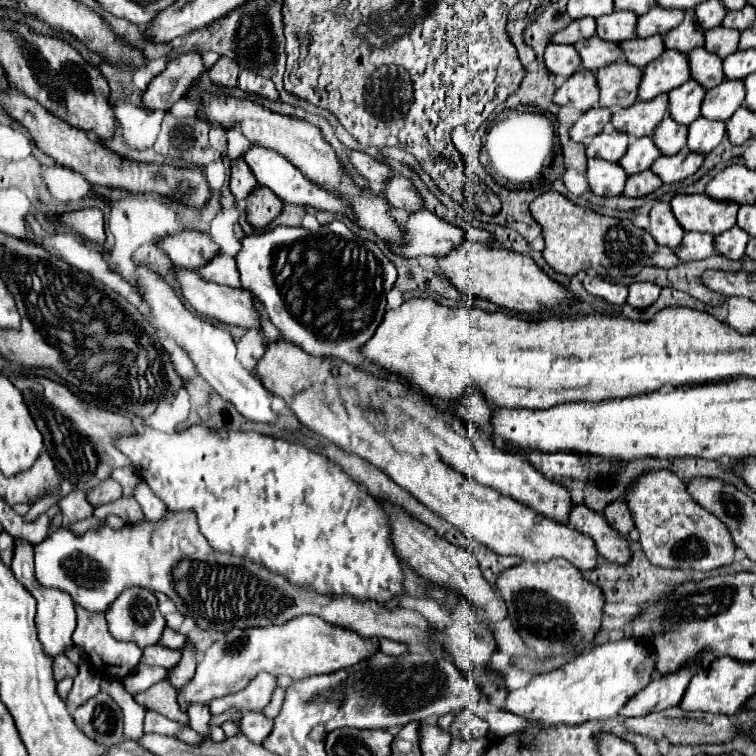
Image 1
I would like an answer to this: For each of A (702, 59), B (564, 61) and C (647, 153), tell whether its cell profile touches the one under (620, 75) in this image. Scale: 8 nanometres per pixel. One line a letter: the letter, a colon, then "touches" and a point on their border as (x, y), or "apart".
A: apart
B: apart
C: apart

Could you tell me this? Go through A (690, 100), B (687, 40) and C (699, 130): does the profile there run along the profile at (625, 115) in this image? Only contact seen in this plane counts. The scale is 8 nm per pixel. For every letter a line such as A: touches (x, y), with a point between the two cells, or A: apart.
A: touches (667, 105)
B: apart
C: apart

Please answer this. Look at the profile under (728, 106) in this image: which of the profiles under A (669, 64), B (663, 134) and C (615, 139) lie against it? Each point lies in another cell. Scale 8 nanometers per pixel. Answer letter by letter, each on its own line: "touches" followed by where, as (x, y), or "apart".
A: apart
B: apart
C: apart

